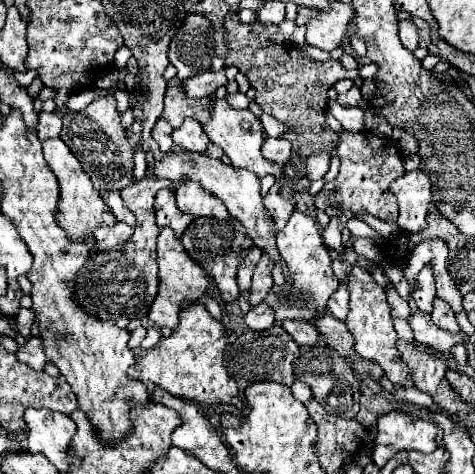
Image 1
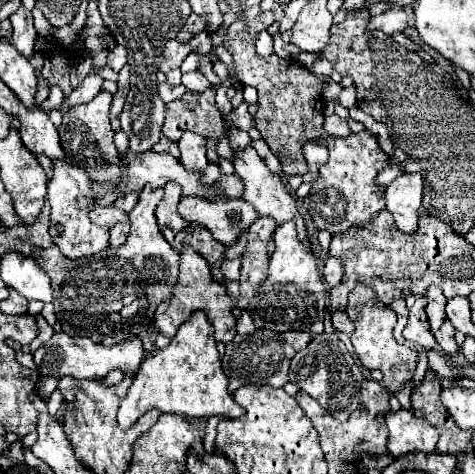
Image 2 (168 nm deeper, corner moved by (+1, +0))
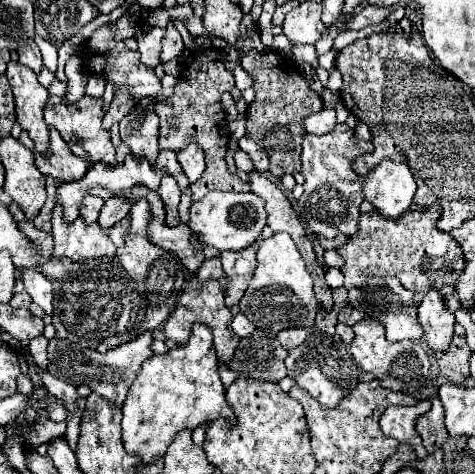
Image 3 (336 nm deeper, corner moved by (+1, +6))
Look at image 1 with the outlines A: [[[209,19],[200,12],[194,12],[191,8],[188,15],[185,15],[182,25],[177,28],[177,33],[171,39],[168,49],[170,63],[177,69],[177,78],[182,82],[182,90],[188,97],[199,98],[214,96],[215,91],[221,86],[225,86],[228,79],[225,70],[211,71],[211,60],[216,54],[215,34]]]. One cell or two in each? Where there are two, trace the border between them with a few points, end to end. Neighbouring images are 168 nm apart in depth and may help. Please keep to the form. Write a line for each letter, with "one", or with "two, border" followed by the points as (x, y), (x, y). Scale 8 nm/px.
A: two, border (209, 70), (201, 71), (181, 81)

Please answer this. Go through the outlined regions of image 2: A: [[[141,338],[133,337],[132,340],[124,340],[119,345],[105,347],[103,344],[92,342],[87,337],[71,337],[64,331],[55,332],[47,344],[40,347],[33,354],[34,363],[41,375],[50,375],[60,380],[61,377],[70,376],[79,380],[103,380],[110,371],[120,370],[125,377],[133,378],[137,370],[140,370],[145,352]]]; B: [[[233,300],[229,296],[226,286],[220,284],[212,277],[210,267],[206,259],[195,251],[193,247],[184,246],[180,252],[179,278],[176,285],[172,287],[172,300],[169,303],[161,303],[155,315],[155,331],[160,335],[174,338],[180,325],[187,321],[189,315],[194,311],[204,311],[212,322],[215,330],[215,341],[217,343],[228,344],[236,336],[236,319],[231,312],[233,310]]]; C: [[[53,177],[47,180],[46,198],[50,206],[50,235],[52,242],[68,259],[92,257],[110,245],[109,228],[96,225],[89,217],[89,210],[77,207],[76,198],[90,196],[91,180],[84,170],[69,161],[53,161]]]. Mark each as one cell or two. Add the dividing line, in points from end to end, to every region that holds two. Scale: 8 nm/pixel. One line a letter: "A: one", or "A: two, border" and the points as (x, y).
A: one
B: one
C: one

